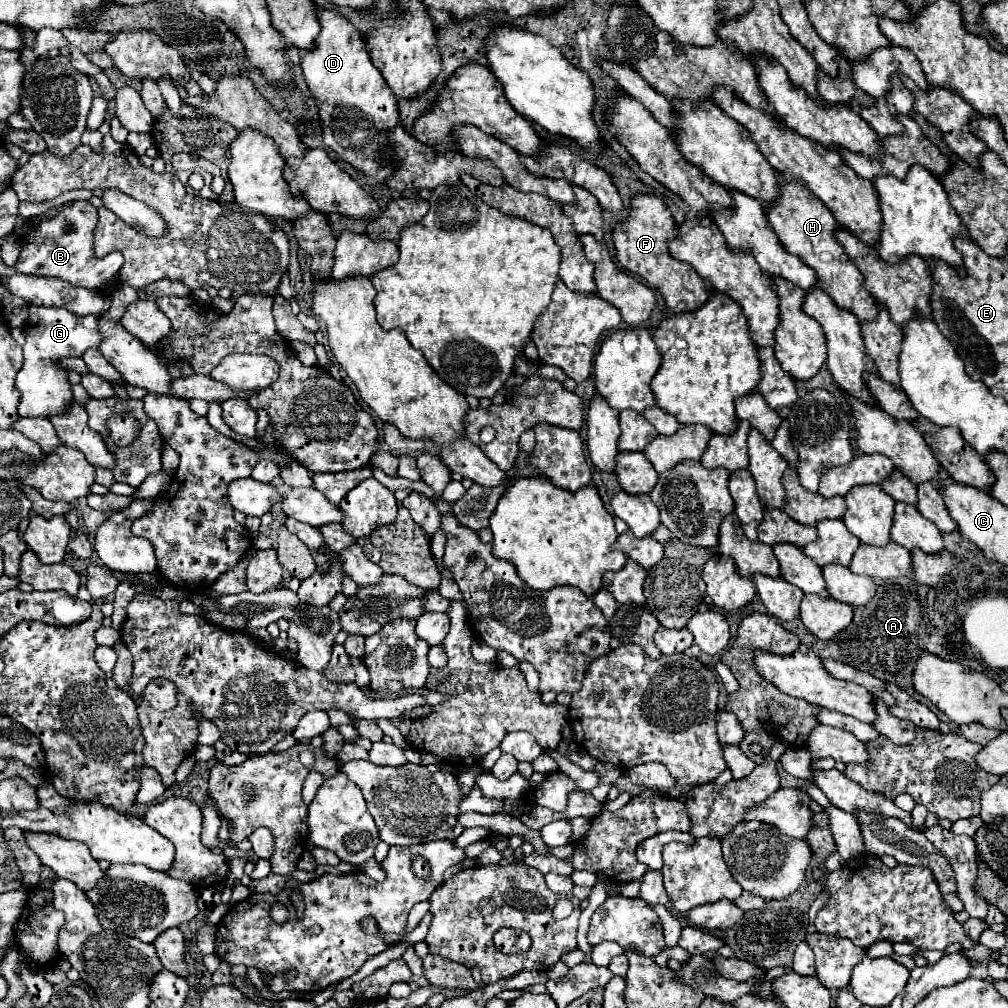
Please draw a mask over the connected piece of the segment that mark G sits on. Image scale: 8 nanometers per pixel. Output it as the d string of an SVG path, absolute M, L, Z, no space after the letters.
M28 307L28 321L24 323L24 365L16 377L16 387L22 393L18 413L22 417L54 417L66 415L74 403L68 369L56 361L62 357L82 357L86 349L100 347L102 333L98 333L98 317L74 315L62 307Z

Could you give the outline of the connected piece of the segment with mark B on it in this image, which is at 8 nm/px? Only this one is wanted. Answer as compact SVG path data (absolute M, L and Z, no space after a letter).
M72 201L54 215L36 215L30 223L28 233L20 237L20 257L14 265L18 273L38 275L38 277L58 277L76 287L86 287L92 291L106 291L116 283L116 275L122 267L122 255L110 253L102 259L94 255L92 239L98 221L98 209L88 201Z

